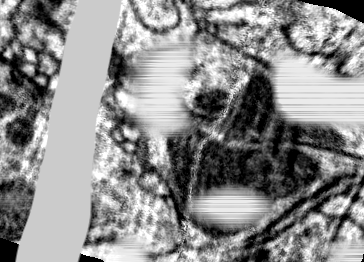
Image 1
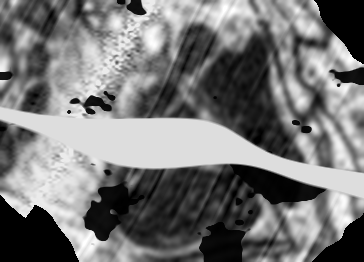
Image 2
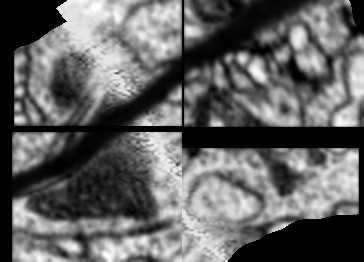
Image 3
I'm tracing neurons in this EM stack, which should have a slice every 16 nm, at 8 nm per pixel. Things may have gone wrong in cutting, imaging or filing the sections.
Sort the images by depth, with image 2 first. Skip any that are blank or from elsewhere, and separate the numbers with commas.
2, 3, 1

